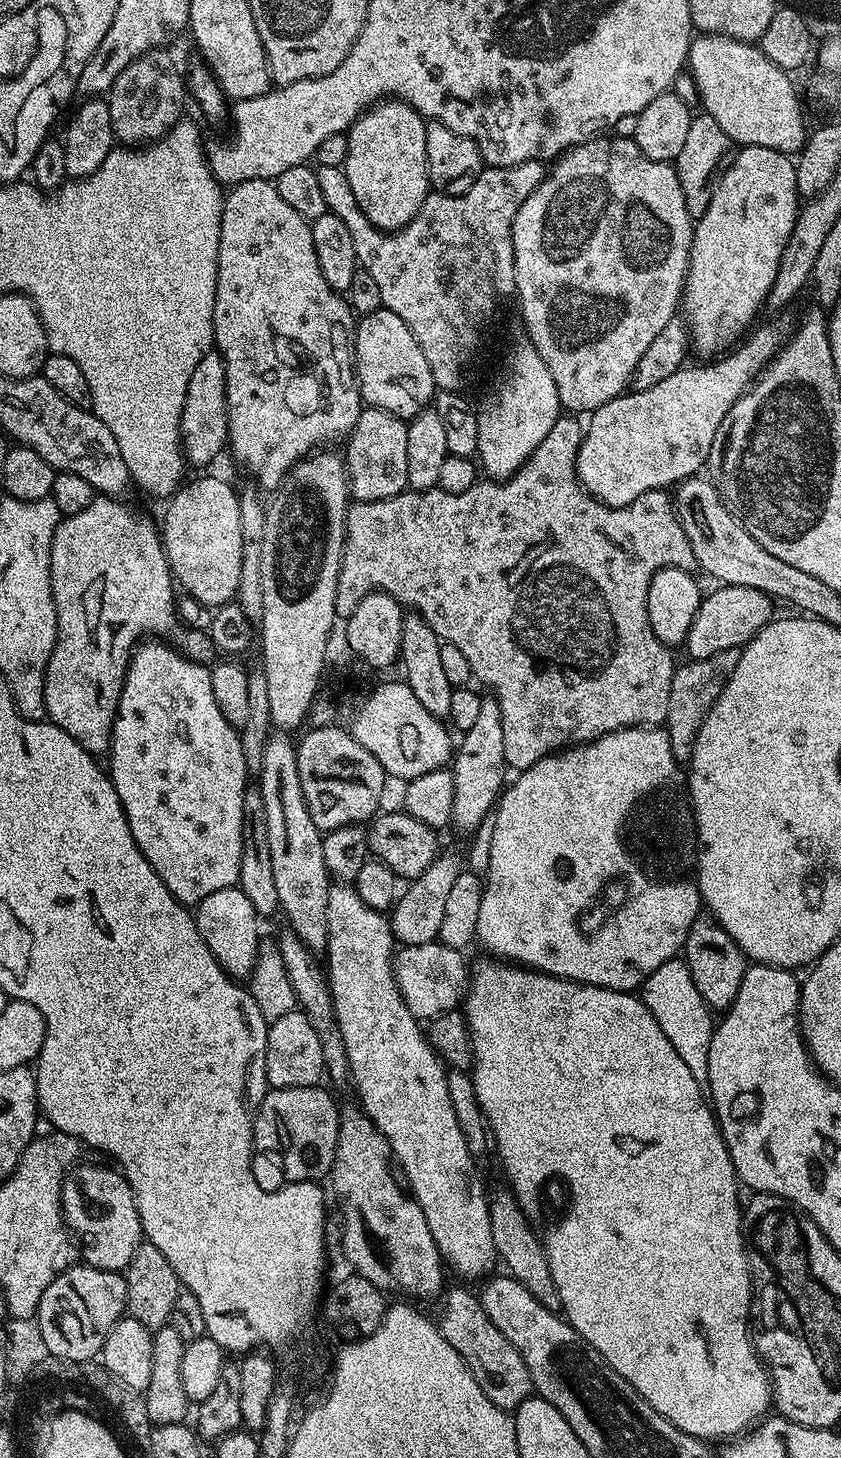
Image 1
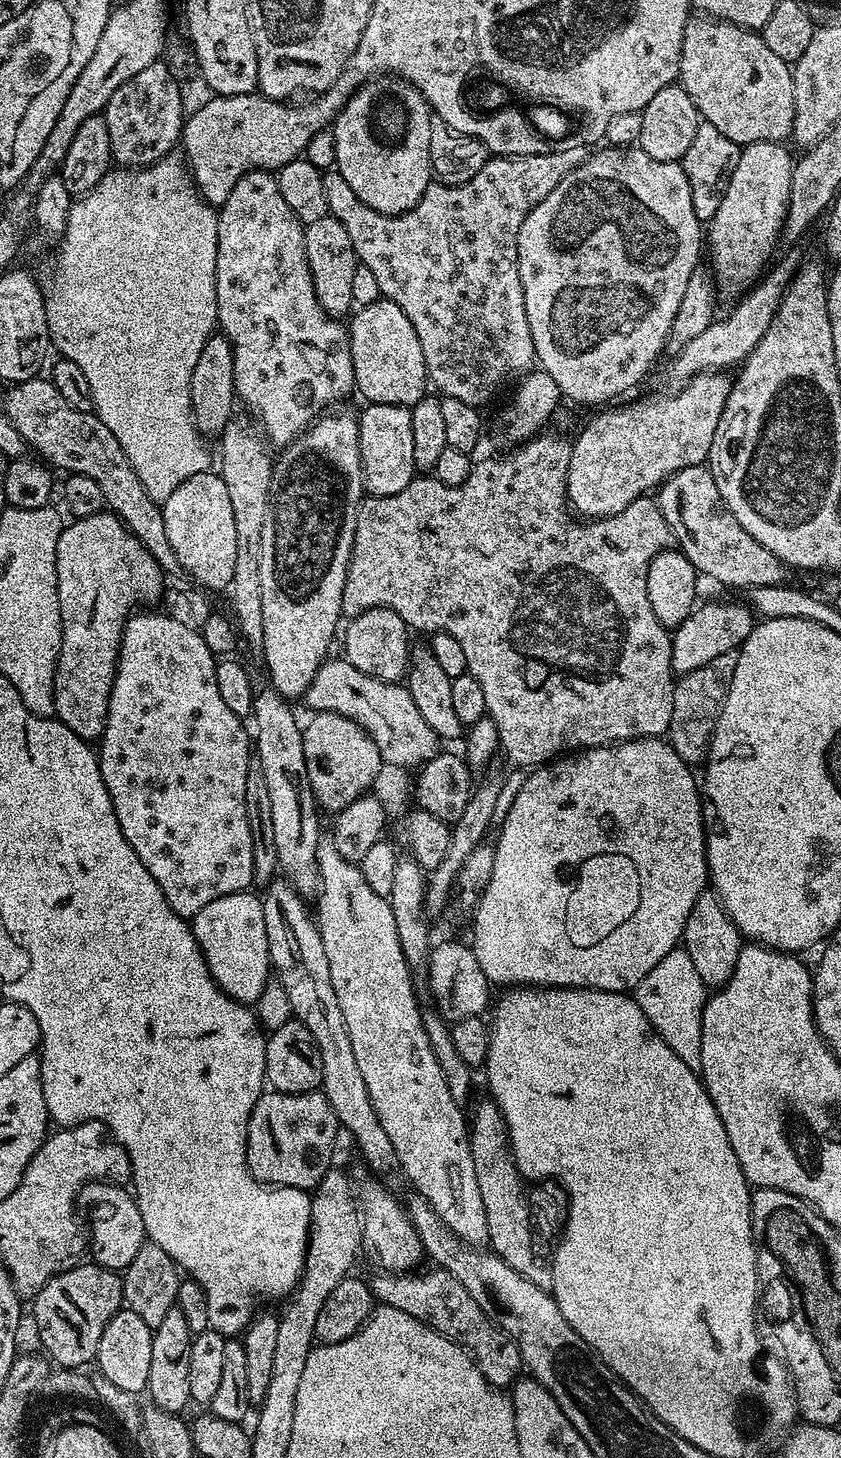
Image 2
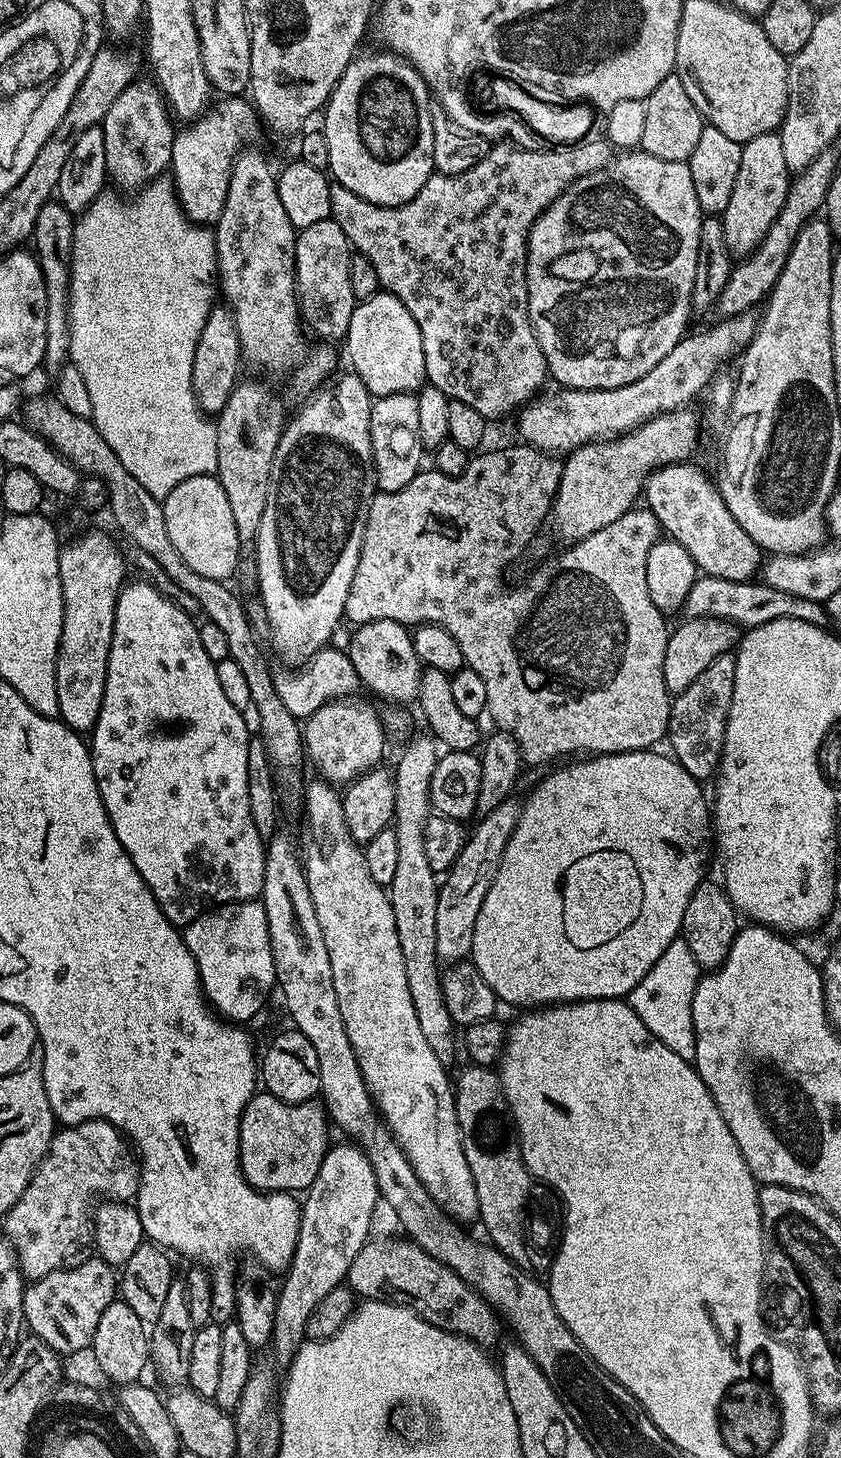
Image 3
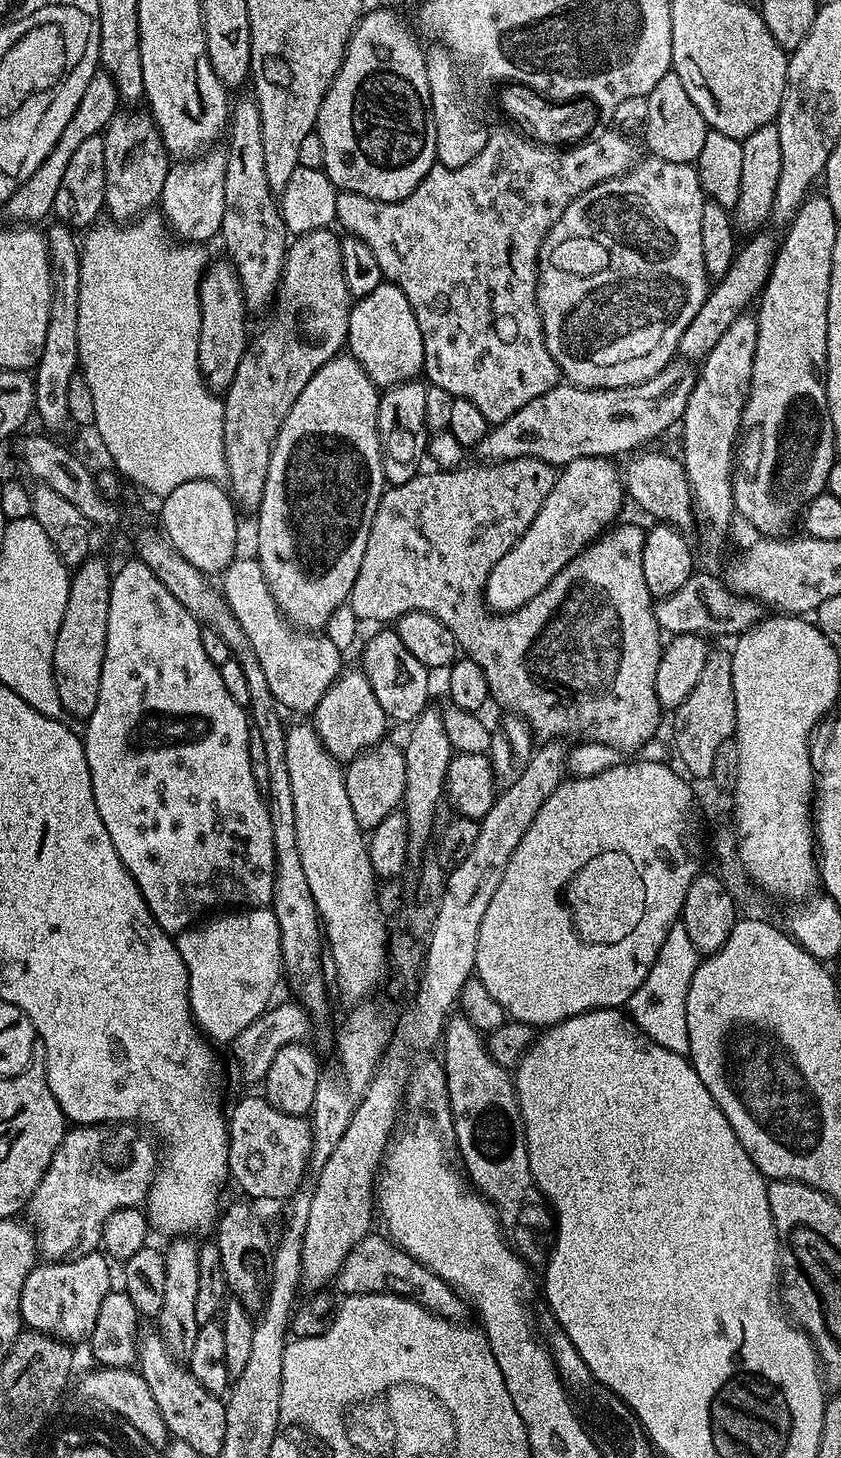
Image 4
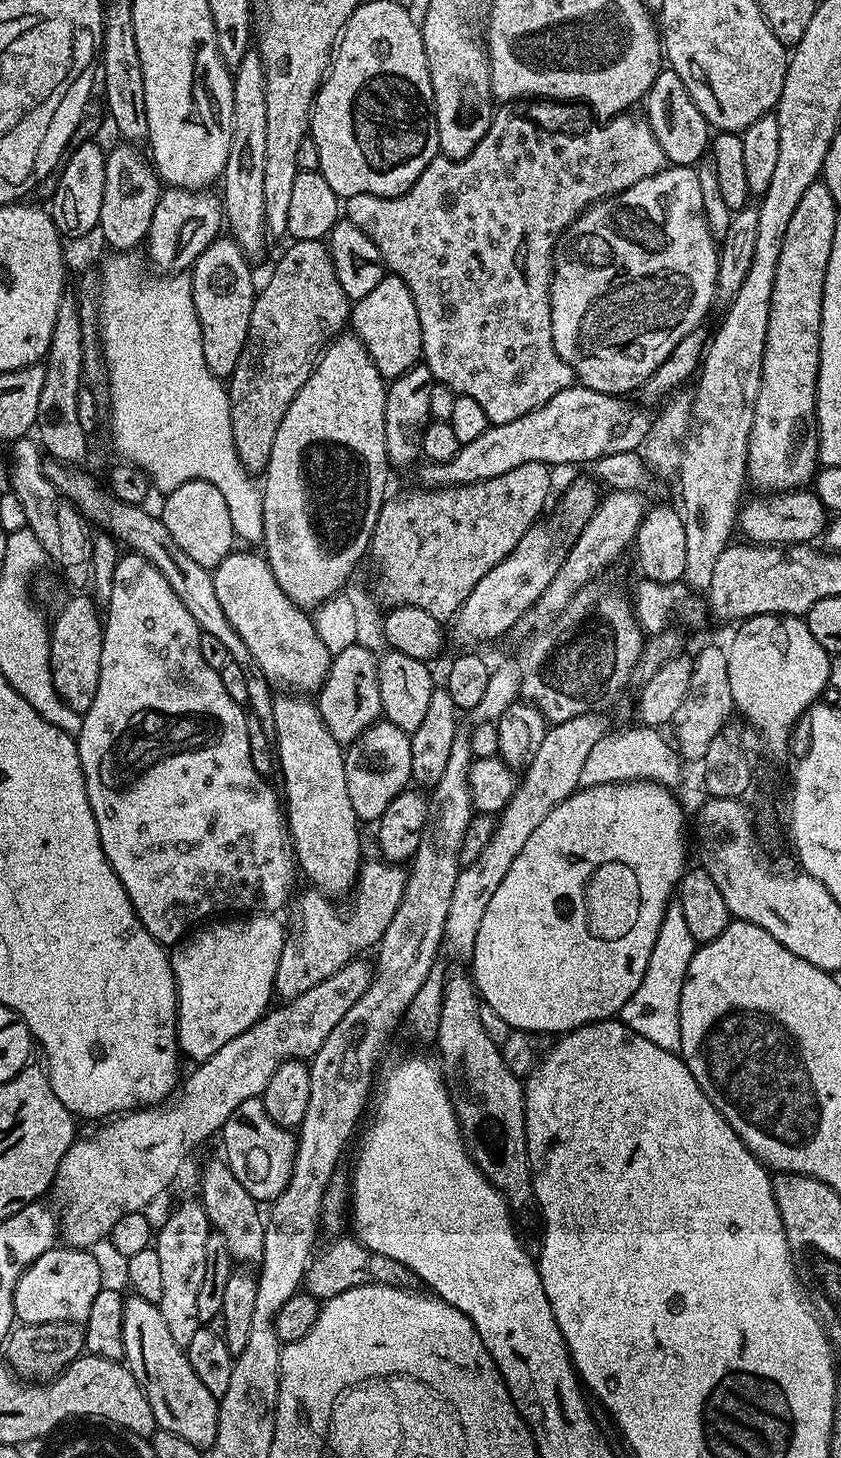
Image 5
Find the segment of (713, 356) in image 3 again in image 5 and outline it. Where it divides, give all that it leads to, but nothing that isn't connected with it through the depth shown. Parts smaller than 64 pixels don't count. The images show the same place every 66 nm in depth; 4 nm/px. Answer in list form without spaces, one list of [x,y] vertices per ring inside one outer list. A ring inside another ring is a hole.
[[[573,386],[562,390],[558,394],[554,394],[554,398],[550,398],[550,402],[546,402],[541,408],[535,408],[530,414],[522,414],[522,418],[514,418],[514,422],[506,422],[505,424],[493,424],[482,433],[479,438],[474,438],[474,442],[469,444],[460,445],[458,454],[454,454],[454,458],[450,458],[450,462],[445,464],[434,464],[431,462],[425,463],[424,469],[420,472],[420,480],[425,489],[429,488],[442,488],[445,486],[455,486],[458,484],[480,484],[483,480],[489,480],[490,478],[496,478],[498,474],[506,474],[506,470],[514,470],[514,466],[526,466],[526,462],[536,460],[539,464],[547,464],[549,466],[555,466],[555,464],[584,464],[589,462],[595,462],[602,459],[603,456],[609,456],[610,454],[622,454],[623,452],[635,452],[644,443],[644,439],[648,436],[648,431],[653,422],[651,415],[647,416],[644,412],[639,412],[634,405],[631,404],[631,399],[624,396],[611,396],[605,392],[599,392],[598,390],[590,390],[583,386]]]

